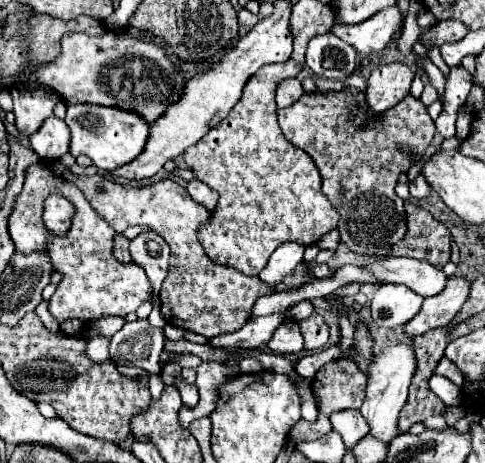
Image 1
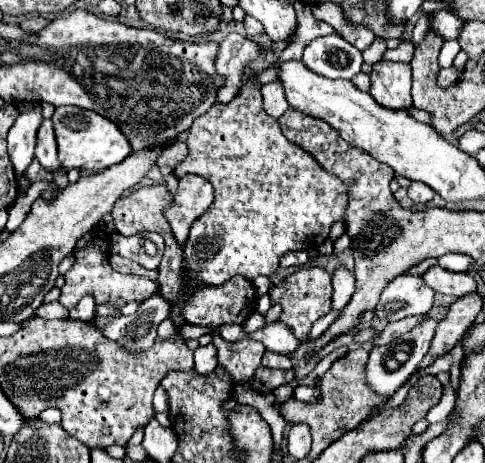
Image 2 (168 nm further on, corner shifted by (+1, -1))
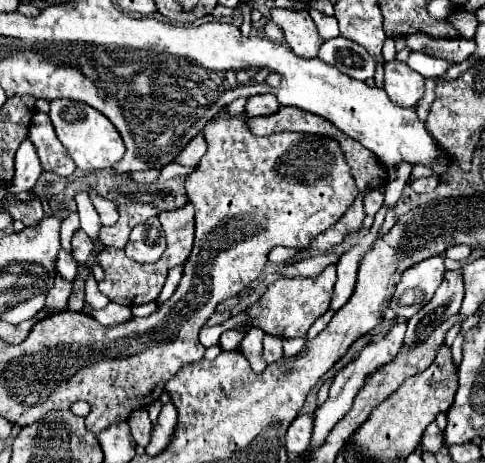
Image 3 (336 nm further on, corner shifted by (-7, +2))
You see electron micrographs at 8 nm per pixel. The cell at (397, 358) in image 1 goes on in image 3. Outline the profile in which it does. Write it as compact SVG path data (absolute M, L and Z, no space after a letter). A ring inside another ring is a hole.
M460 269L446 271L442 285L438 287L436 295L424 309L420 309L410 321L408 331L404 337L404 347L408 345L420 345L426 341L426 337L448 317L456 315L460 311L464 299L464 285L460 279Z

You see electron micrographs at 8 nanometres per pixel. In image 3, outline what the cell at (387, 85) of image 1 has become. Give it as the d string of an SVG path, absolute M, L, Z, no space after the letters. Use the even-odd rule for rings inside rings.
M390 61L384 65L384 69L384 91L388 93L390 101L400 107L414 107L424 95L424 77L410 69L404 61Z

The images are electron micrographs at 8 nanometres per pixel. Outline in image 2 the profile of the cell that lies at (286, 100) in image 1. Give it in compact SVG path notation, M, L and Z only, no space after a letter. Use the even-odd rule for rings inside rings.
M270 82L266 86L262 86L262 98L264 98L264 112L272 118L280 118L284 114L284 110L288 110L288 102L284 100L284 88L280 88L280 84Z

